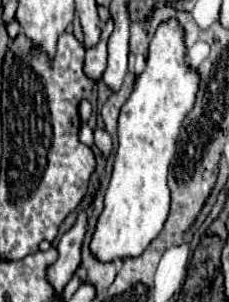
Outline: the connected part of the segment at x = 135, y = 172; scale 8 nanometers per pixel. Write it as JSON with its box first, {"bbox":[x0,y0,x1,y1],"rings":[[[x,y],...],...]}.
{"bbox":[90,19,198,263],"rings":[[[172,19],[156,29],[150,41],[150,53],[144,73],[136,79],[134,93],[124,103],[118,121],[118,151],[110,185],[104,197],[104,209],[98,217],[90,253],[110,263],[114,259],[140,257],[152,239],[162,231],[170,211],[170,191],[166,175],[176,153],[176,139],[184,117],[194,107],[198,91],[198,73],[184,65],[182,27]]]}

